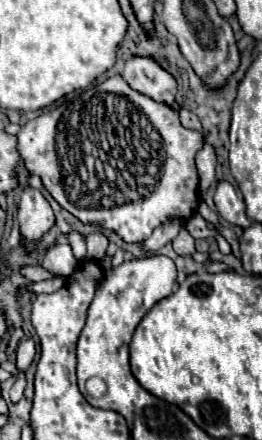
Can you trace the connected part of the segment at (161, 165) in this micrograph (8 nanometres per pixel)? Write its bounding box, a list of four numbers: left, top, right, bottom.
[16,75,202,243]

